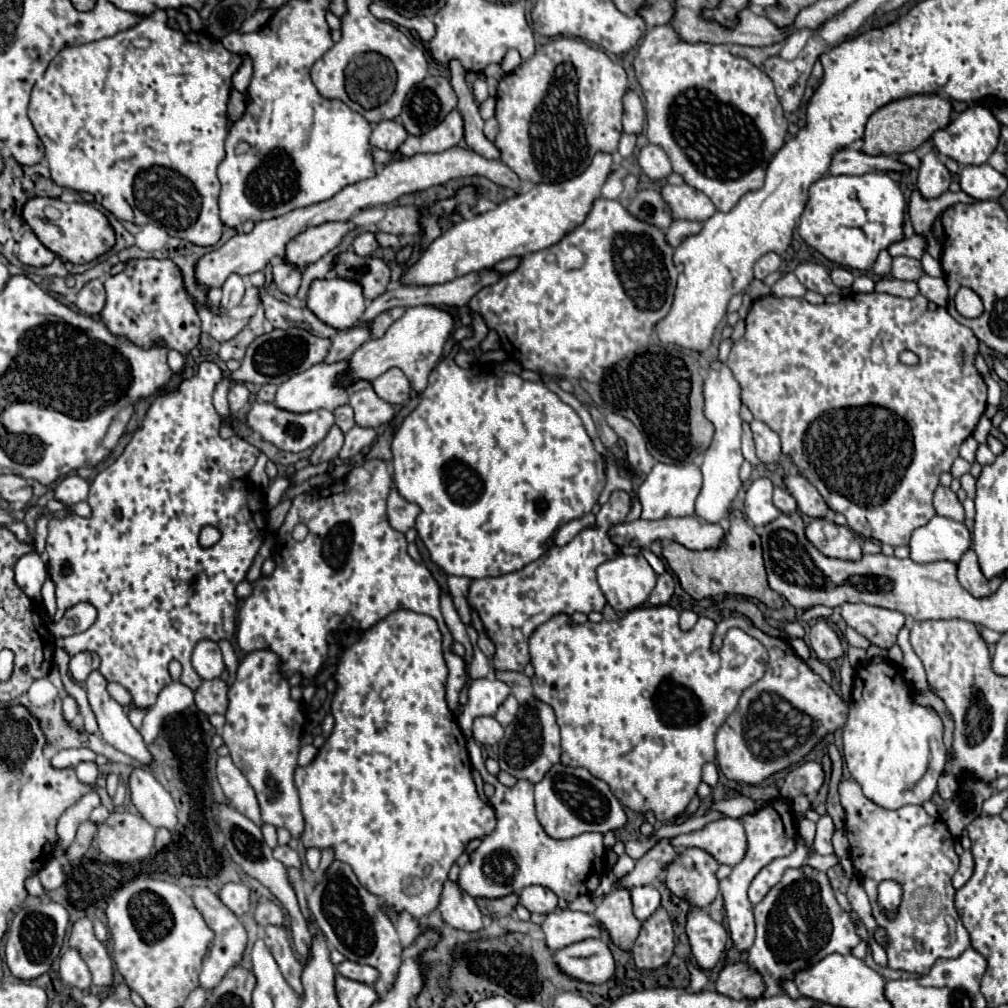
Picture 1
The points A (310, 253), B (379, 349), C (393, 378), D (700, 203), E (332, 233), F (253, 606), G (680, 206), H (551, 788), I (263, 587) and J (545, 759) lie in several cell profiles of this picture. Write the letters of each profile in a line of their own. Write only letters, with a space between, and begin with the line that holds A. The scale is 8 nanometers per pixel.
A E
B
C
D G
F I
H
J

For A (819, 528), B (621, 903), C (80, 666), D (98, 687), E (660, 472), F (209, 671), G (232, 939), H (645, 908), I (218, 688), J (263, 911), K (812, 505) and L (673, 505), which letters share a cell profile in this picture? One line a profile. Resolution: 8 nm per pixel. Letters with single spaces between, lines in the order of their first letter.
A
B
C
D
E L
F
G
H
I
J
K

